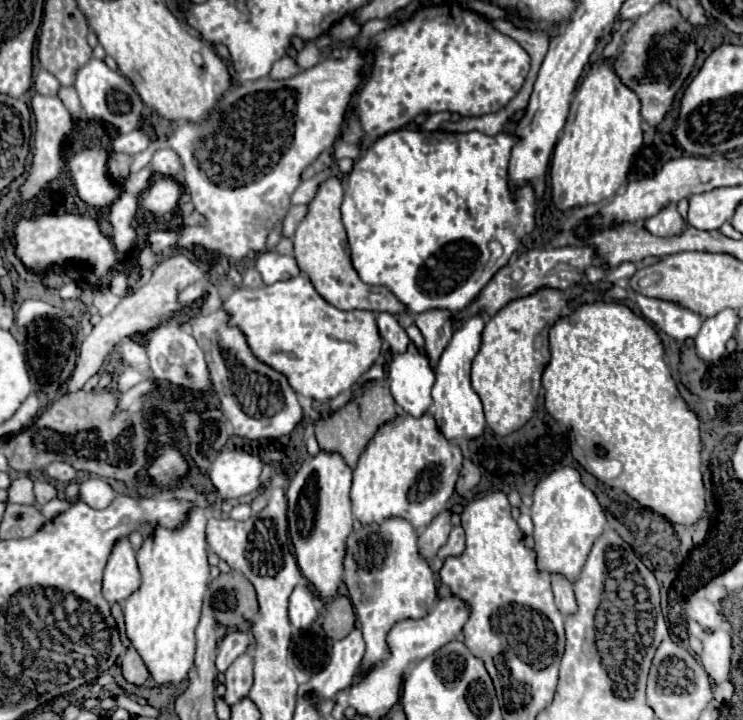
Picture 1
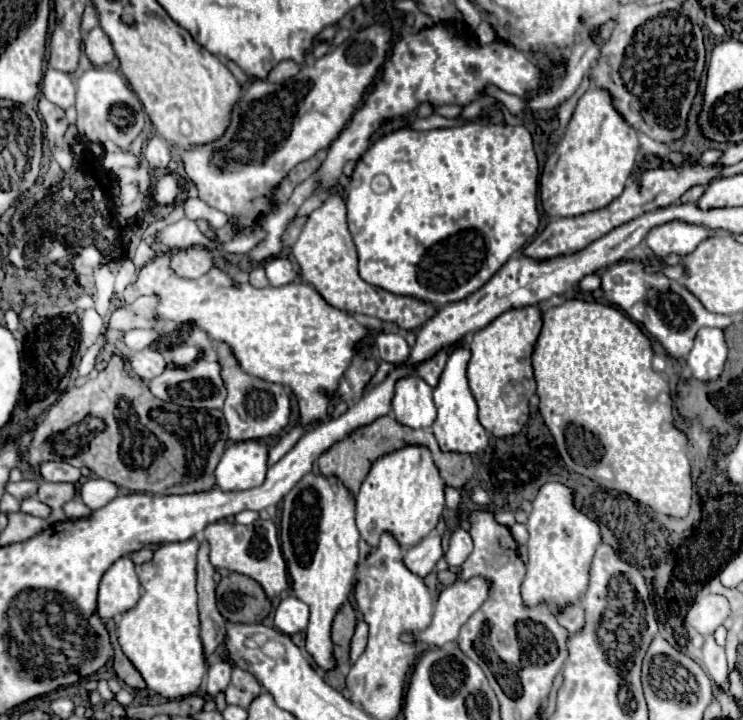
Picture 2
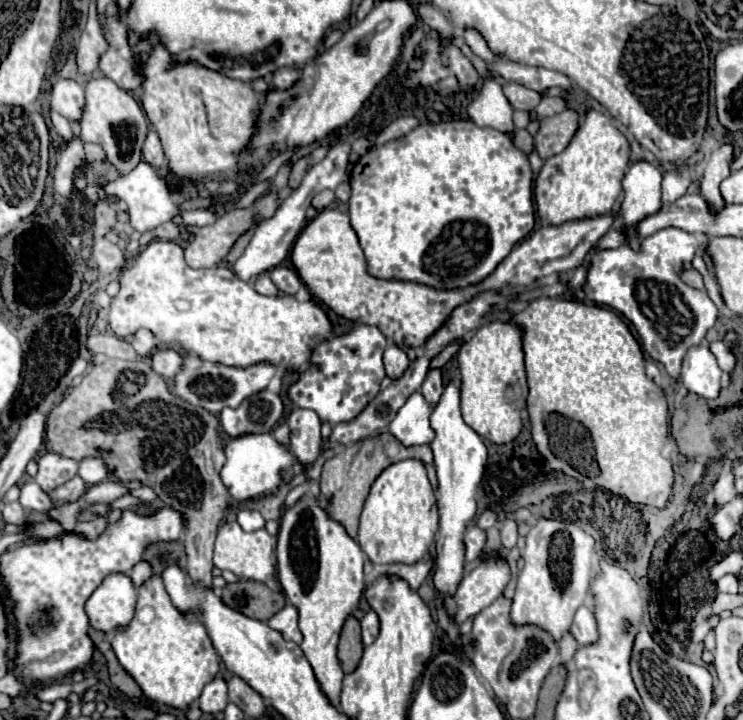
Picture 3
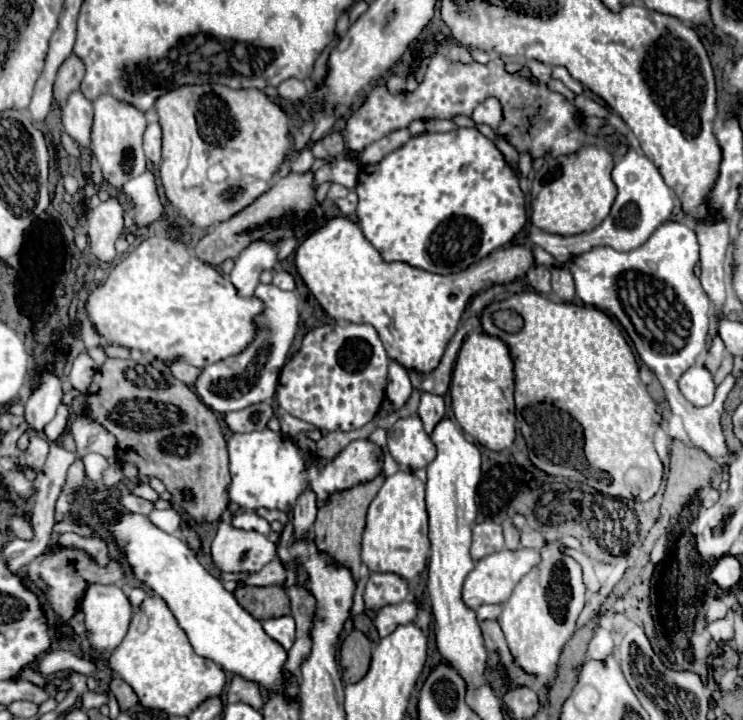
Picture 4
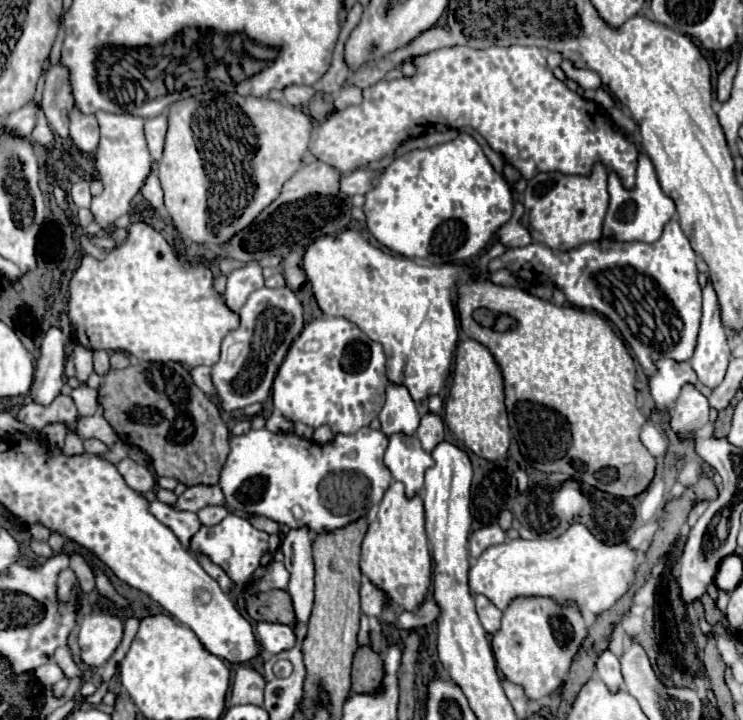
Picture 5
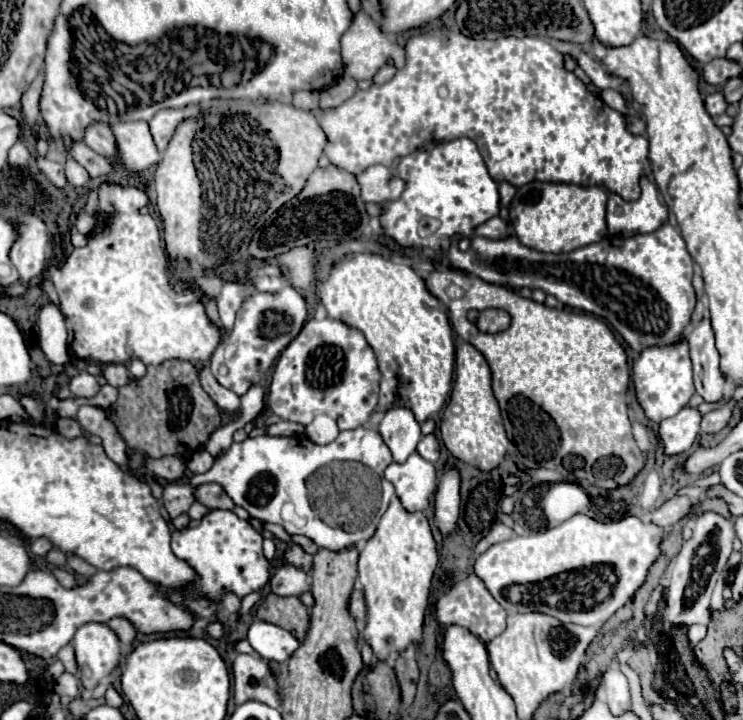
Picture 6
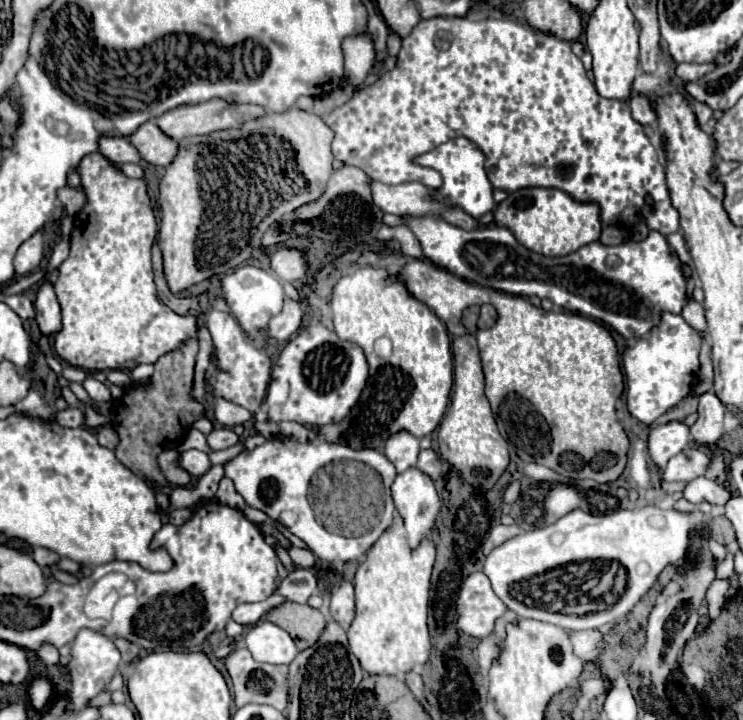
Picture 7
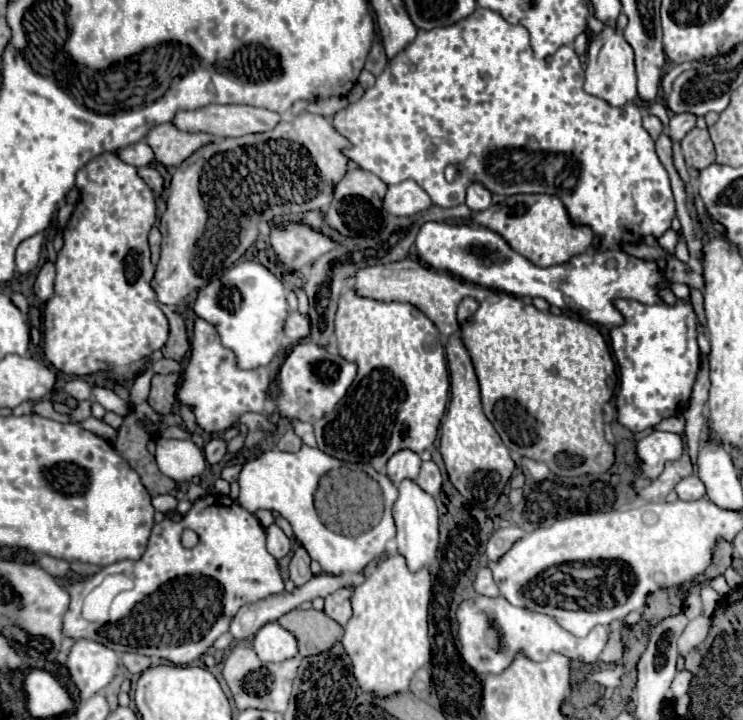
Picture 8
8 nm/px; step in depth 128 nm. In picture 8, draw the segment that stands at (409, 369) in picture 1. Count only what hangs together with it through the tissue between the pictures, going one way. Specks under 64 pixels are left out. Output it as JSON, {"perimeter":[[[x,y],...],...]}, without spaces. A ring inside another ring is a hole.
{"perimeter":[[[402,480],[398,484],[398,500],[394,502],[394,520],[396,520],[396,546],[398,552],[406,556],[410,570],[420,570],[430,566],[436,558],[436,544],[438,544],[438,508],[436,500],[428,496],[414,480]]]}

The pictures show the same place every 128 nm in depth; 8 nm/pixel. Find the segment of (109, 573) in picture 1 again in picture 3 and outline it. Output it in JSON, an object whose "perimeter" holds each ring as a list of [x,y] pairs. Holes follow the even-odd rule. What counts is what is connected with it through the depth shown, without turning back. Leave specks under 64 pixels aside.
{"perimeter":[[[116,572],[104,578],[86,602],[86,612],[92,628],[110,632],[126,626],[134,616],[136,588],[128,574]]]}

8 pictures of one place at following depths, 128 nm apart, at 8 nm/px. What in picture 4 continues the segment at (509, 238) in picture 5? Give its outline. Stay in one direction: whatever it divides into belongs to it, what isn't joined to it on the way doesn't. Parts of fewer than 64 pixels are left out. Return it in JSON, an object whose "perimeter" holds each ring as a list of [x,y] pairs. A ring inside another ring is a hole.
{"perimeter":[[[630,150],[622,160],[616,162],[616,166],[612,170],[612,180],[618,186],[618,196],[614,200],[614,206],[612,206],[608,218],[600,226],[596,226],[590,232],[582,232],[582,234],[574,234],[574,236],[560,236],[560,234],[546,234],[546,232],[532,230],[528,234],[528,242],[542,246],[560,262],[570,262],[572,258],[586,254],[596,246],[610,246],[610,248],[622,250],[622,252],[642,246],[648,240],[648,236],[662,222],[666,222],[668,216],[672,214],[672,210],[674,210],[672,190],[664,184],[662,176],[654,168],[654,164],[644,154],[638,154],[636,150]]]}

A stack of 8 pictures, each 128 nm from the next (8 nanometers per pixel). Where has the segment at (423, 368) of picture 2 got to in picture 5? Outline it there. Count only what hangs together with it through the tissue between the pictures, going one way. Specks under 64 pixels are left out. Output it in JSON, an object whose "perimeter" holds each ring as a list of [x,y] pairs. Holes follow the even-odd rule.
{"perimeter":[[[424,410],[420,418],[420,426],[416,430],[416,436],[422,442],[422,448],[426,452],[432,452],[432,448],[444,440],[444,420],[440,414]]]}

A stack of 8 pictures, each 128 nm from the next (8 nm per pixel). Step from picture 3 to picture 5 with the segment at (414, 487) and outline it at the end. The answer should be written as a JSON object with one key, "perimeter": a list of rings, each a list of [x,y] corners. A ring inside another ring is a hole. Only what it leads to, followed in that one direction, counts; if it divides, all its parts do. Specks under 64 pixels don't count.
{"perimeter":[[[390,484],[378,506],[378,514],[370,522],[364,536],[360,568],[362,574],[368,576],[378,588],[386,590],[396,614],[404,610],[416,610],[422,604],[430,586],[432,558],[424,532],[424,504],[420,494],[408,498],[404,492],[404,484]]]}

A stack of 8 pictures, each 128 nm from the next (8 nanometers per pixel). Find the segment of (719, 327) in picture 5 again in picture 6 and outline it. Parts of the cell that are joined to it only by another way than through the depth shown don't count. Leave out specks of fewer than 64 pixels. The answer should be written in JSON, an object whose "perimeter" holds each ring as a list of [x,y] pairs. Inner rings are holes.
{"perimeter":[[[708,316],[696,322],[688,334],[690,360],[694,364],[696,392],[706,402],[716,402],[724,394],[726,378],[720,372],[720,352],[716,352],[716,340],[712,336],[712,324]]]}

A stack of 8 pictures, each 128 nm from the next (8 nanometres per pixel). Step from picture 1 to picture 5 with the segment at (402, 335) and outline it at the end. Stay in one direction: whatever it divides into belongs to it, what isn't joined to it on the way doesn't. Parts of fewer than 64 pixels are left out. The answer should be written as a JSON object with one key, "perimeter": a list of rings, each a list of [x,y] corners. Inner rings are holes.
{"perimeter":[[[388,384],[386,388],[386,404],[378,416],[382,424],[382,432],[386,436],[404,432],[414,434],[420,424],[420,414],[416,410],[416,402],[412,400],[408,388],[404,384]]]}

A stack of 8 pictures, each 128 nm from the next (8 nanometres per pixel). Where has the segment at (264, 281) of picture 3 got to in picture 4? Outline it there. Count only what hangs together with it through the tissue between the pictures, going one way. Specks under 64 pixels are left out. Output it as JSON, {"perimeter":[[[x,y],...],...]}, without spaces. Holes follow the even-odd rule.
{"perimeter":[[[258,284],[254,296],[258,296],[266,304],[264,314],[256,322],[260,328],[256,340],[242,354],[204,366],[192,386],[194,392],[200,396],[200,400],[208,408],[220,414],[232,410],[244,410],[246,406],[274,398],[280,372],[286,364],[288,350],[298,328],[298,302],[294,292],[284,292],[274,284]]]}

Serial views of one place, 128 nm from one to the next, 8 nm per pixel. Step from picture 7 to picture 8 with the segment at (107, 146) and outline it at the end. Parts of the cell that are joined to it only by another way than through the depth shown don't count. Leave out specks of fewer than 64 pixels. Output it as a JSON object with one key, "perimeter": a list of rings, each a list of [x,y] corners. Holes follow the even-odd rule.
{"perimeter":[[[136,142],[134,146],[122,148],[116,154],[120,156],[120,160],[124,160],[126,164],[132,164],[136,168],[148,166],[154,160],[154,154],[152,154],[152,150],[150,150],[150,146],[146,142]]]}

